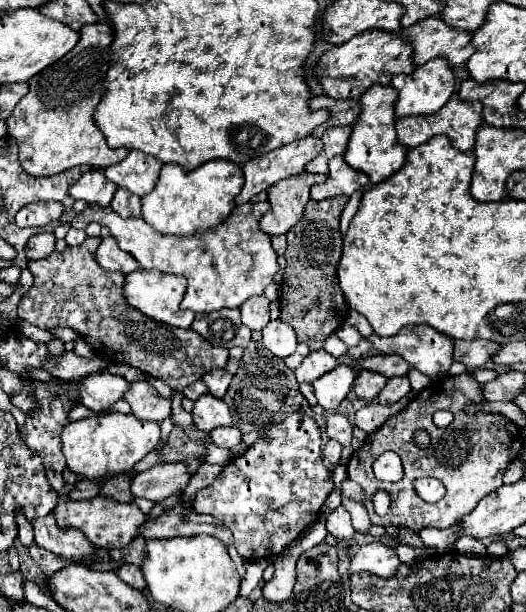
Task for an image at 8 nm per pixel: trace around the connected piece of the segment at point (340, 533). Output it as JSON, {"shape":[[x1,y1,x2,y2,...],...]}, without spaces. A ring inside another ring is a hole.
{"shape":[[340,504,336,510,332,510,326,518,326,528,332,536,336,538,352,538,354,528,350,524,350,516,346,512,346,508]]}

